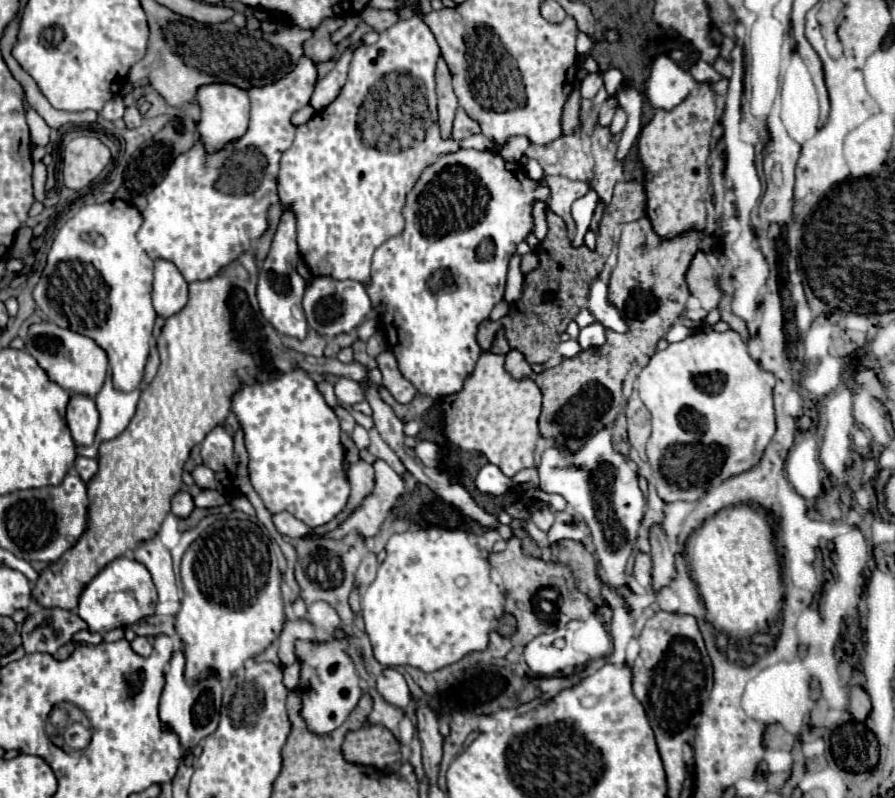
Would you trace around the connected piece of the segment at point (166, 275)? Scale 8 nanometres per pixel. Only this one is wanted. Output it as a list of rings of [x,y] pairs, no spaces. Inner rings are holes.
[[[164,259],[154,261],[154,285],[152,303],[160,317],[170,317],[178,313],[188,301],[188,283],[182,273]]]

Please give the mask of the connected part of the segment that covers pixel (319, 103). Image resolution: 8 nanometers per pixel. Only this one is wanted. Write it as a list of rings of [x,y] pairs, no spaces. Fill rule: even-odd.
[[[346,51],[346,53],[336,61],[334,69],[316,83],[316,89],[314,89],[312,99],[310,99],[310,105],[312,105],[316,111],[322,111],[324,107],[328,107],[328,105],[338,97],[342,85],[346,83],[346,73],[348,73],[350,55],[352,55],[352,53]]]

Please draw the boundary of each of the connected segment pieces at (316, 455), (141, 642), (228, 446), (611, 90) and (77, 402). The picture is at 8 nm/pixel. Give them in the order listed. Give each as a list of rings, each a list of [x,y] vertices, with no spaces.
[[[296,369],[276,381],[244,385],[234,395],[232,411],[238,415],[244,429],[246,449],[250,455],[250,483],[270,513],[288,511],[308,527],[318,527],[342,511],[350,493],[350,485],[342,471],[344,447],[340,443],[340,421],[324,403],[316,383],[304,371]]]
[[[136,635],[136,639],[132,641],[132,649],[134,649],[138,655],[148,657],[148,655],[152,653],[152,643],[150,643],[148,637],[140,637],[140,635]]]
[[[226,425],[214,427],[202,441],[204,465],[212,471],[230,471],[234,467],[234,443]]]
[[[608,69],[602,77],[604,77],[604,87],[608,95],[614,95],[622,87],[622,73],[618,69]]]
[[[72,393],[70,403],[66,407],[66,423],[76,445],[92,445],[98,427],[98,411],[94,399]]]

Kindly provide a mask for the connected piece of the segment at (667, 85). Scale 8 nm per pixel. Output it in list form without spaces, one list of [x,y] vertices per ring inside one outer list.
[[[662,55],[652,63],[646,83],[646,95],[654,109],[670,111],[680,105],[696,87],[698,83],[690,73],[680,69],[670,57]]]

